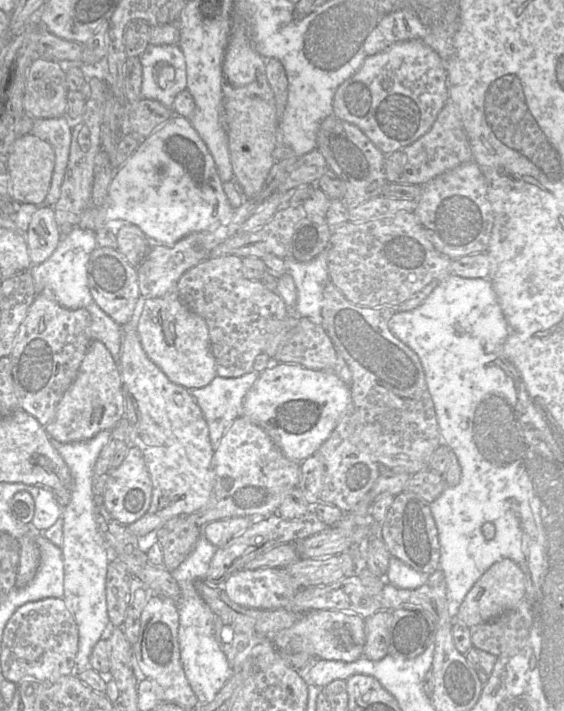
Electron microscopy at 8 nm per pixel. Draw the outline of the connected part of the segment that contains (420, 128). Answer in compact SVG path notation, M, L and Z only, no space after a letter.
M407 40L366 58L360 69L337 88L333 114L359 127L388 155L427 133L448 100L447 72L438 53L423 41Z

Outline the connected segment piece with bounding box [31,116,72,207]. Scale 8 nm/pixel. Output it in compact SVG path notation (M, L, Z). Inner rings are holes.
M67 117L35 119L31 134L48 142L55 153L55 165L50 187L43 205L53 207L61 194L61 184L68 164L72 121Z

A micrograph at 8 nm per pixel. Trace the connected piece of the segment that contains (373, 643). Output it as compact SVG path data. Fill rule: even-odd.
M381 610L365 619L363 657L378 661L389 653L389 625L391 611Z

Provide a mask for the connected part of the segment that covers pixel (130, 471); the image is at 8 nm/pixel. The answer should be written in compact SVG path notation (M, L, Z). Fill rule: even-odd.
M129 446L121 465L116 469L109 470L107 474L104 506L114 519L128 526L146 514L152 501L152 480L140 449L136 446Z

